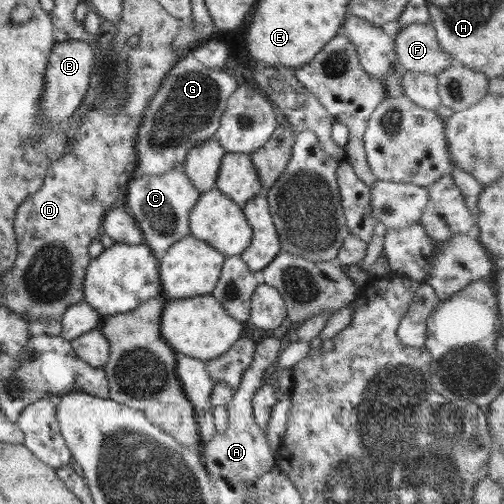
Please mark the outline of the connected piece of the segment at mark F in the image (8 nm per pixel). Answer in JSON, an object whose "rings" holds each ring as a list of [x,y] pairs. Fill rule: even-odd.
{"rings":[[[431,23],[409,24],[395,37],[395,53],[402,70],[439,75],[455,63],[451,54],[441,49]]]}

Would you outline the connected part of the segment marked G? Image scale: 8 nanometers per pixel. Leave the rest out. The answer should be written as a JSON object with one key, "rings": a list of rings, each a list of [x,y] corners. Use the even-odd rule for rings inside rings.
{"rings":[[[185,53],[168,71],[143,112],[135,143],[136,173],[160,178],[174,167],[183,167],[190,148],[214,137],[228,97],[238,86],[230,74],[208,68],[190,53]]]}

